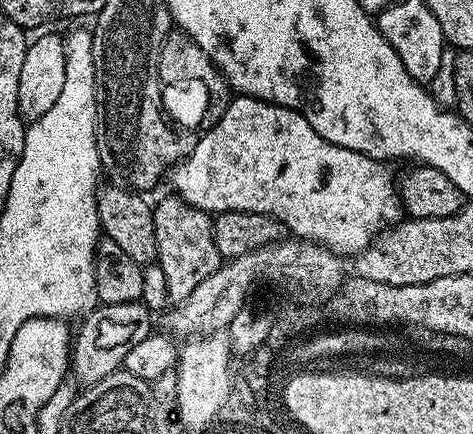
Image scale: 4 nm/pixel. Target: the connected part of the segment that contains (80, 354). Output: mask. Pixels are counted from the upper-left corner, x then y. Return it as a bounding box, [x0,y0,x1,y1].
[69,301,153,387]

